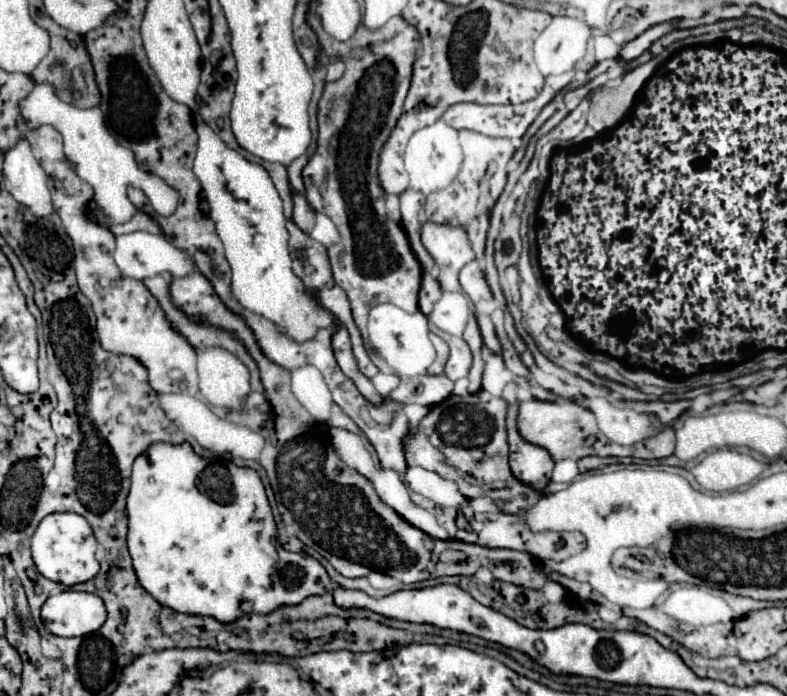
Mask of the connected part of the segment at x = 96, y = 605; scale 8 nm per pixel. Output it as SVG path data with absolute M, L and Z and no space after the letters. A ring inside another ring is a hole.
M65 590L47 598L41 618L55 636L85 636L103 626L107 610L97 594Z

